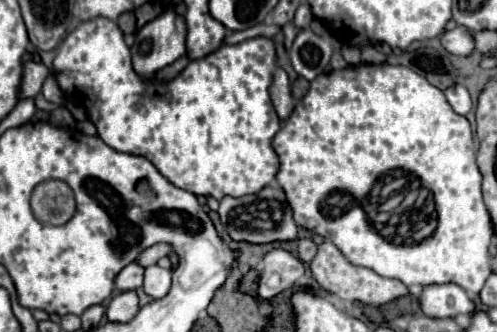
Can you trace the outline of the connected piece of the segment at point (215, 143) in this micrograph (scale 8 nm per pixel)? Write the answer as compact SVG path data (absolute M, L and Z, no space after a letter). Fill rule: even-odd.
M96 17L82 21L56 49L52 73L62 93L74 93L88 119L96 125L98 137L114 151L146 157L178 189L194 195L224 199L258 193L274 181L280 161L272 149L272 139L280 129L280 119L270 99L270 85L278 63L274 41L268 37L246 39L238 45L222 45L218 51L194 59L168 83L142 79L134 67L130 49L116 21Z

